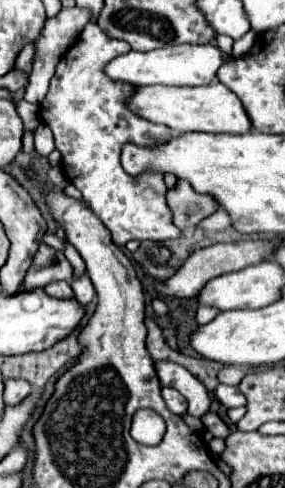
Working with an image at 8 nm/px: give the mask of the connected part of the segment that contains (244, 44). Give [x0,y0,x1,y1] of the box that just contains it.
[232,31,256,57]

